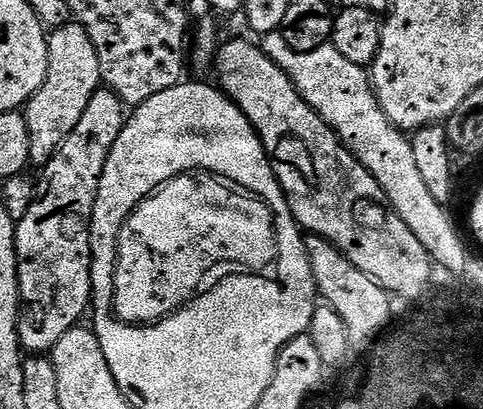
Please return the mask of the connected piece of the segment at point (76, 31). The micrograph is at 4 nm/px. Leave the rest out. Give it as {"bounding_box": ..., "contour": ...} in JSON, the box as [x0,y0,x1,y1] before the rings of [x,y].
{"bounding_box":[25,22,101,166],"contour":[[[72,22],[54,29],[47,38],[49,66],[45,74],[45,82],[37,94],[25,106],[25,115],[31,145],[29,154],[31,164],[45,166],[57,154],[57,150],[73,134],[77,122],[81,122],[81,114],[85,114],[85,106],[89,106],[89,98],[101,87],[101,62],[87,29],[78,22]]]}

